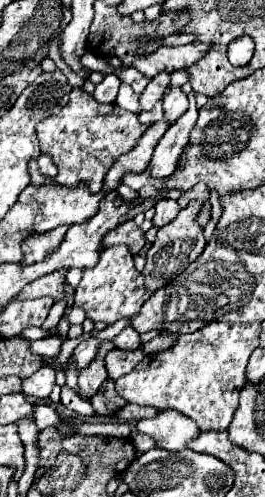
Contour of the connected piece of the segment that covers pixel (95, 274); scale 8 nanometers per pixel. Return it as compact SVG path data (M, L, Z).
M116 245L100 253L100 261L96 267L84 269L82 281L74 295L74 303L76 307L82 307L86 311L86 317L94 323L104 321L106 325L112 325L118 319L138 315L144 305L144 297L148 299L150 295L144 289L144 277L134 269L134 259L128 253L128 247Z

